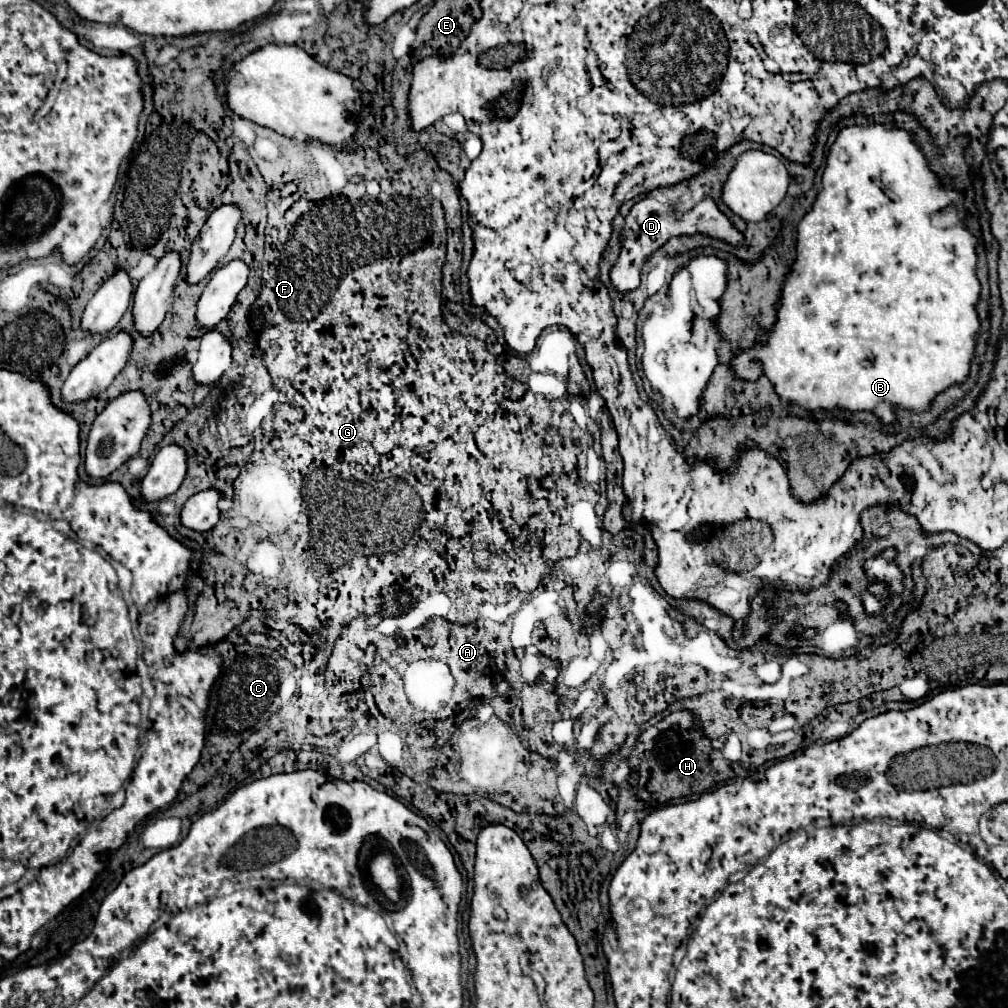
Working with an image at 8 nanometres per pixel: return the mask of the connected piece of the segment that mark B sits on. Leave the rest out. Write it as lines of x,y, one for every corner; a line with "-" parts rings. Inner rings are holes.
869,125
869,127
847,127
847,129
843,129
843,131
841,131
841,133
839,133
839,135
837,135
837,141
835,141
835,145
833,145
833,147
831,147
831,155
829,155
829,159
827,159
827,167
825,167
825,173
823,173
823,189
821,189
821,191
819,191
819,195
817,195
817,201
815,201
815,205
813,205
813,209
811,209
811,213
807,213
807,215
805,215
805,217
803,217
803,219
801,219
801,223
799,223
799,227
797,227
797,251
799,251
799,257
797,257
797,261
795,261
795,265
793,265
793,269
791,269
791,273
789,273
789,277
787,277
787,283
785,283
785,289
783,289
783,297
781,297
781,301
779,301
779,315
777,315
777,325
775,325
775,327
773,327
773,331
771,331
771,339
769,339
769,345
767,345
767,347
755,347
755,349
747,349
747,351
743,351
743,353
741,353
741,355
739,355
739,357
737,357
737,359
733,359
733,361
731,361
731,367
733,367
733,369
735,369
735,371
737,371
737,375
739,375
739,377
741,377
741,379
749,379
749,381
755,381
755,379
757,379
757,377
759,377
759,375
761,375
761,373
765,373
765,375
767,375
767,377
769,377
769,379
771,379
771,381
773,381
773,383
775,383
775,391
777,391
777,393
779,393
779,395
781,395
781,397
783,397
783,399
787,399
787,401
793,401
793,403
801,403
801,405
803,405
803,407
807,407
807,409
809,409
809,411
815,411
815,409
833,409
833,407
843,407
843,409
849,409
849,411
857,411
857,409
873,409
873,411
875,411
875,413
877,413
877,415
879,415
879,417
881,417
881,419
883,419
883,421
885,421
885,423
889,423
889,421
891,421
891,419
893,419
893,405
899,405
899,407
907,407
907,409
913,409
913,411
917,411
917,413
921,413
921,411
925,411
925,409
927,409
927,407
929,407
929,403
931,403
931,399
933,399
933,397
935,397
935,395
937,395
937,393
939,393
939,391
945,391
945,389
947,389
947,387
951,387
951,385
957,385
957,383
961,383
961,381
963,381
963,379
965,379
965,377
967,377
967,373
969,373
969,361
971,361
971,355
973,355
973,349
975,349
975,339
973,339
973,337
975,337
975,331
977,331
977,329
979,329
979,319
977,319
977,311
975,311
975,303
977,303
977,297
979,297
979,291
981,291
981,285
979,285
979,281
977,281
977,275
975,275
975,263
977,263
977,255
975,255
975,237
973,237
973,235
971,235
971,233
969,233
969,231
965,231
965,229
963,229
963,227
961,227
961,225
957,225
957,223
955,223
955,225
949,225
949,227
947,227
947,229
943,229
943,227
937,227
937,225
933,225
933,221
930,221
930,216
931,216
931,215
932,215
932,214
933,214
933,215
941,215
941,213
947,213
947,209
951,209
951,207
953,207
953,203
955,203
955,202
956,202
956,198
957,198
957,191
956,191
956,190
954,190
954,189
952,189
952,188
945,188
945,187
943,187
943,186
942,186
942,185
941,185
941,183
940,183
940,180
939,180
939,178
938,178
938,177
935,177
935,175
933,175
933,173
931,173
931,171
929,171
929,167
927,167
927,163
925,163
925,157
923,157
923,153
921,153
921,151
919,151
919,149
917,149
917,147
915,147
915,143
913,143
913,141
911,141
911,135
909,135
909,133
907,133
907,131
905,131
905,129
899,129
899,127
897,127
897,125
891,125
891,127
883,127
883,125
-
843,154
846,154
846,155
848,155
848,156
849,156
849,160
850,160
850,157
851,157
851,159
853,159
853,161
857,161
857,163
859,163
859,165
861,165
861,167
865,167
865,171
867,171
867,173
869,173
869,175
871,175
871,177
872,177
872,180
873,180
873,181
874,181
874,182
875,182
875,183
876,183
876,184
877,184
877,180
879,180
879,181
880,181
880,182
881,182
881,183
882,183
882,185
883,185
883,186
884,186
884,187
885,187
885,188
886,188
886,189
887,189
887,190
888,190
888,191
889,191
889,192
891,192
891,193
892,193
892,194
893,194
893,195
894,195
894,199
893,199
893,200
892,200
892,201
891,201
891,199
889,199
889,197
887,197
887,195
885,195
885,193
883,193
883,191
881,191
881,189
879,189
879,187
877,187
877,185
875,185
875,183
873,183
873,181
871,181
871,177
869,177
869,175
865,175
865,171
863,171
863,169
861,169
861,167
857,167
857,165
851,165
851,163
843,163
843,161
841,161
841,155
843,155

